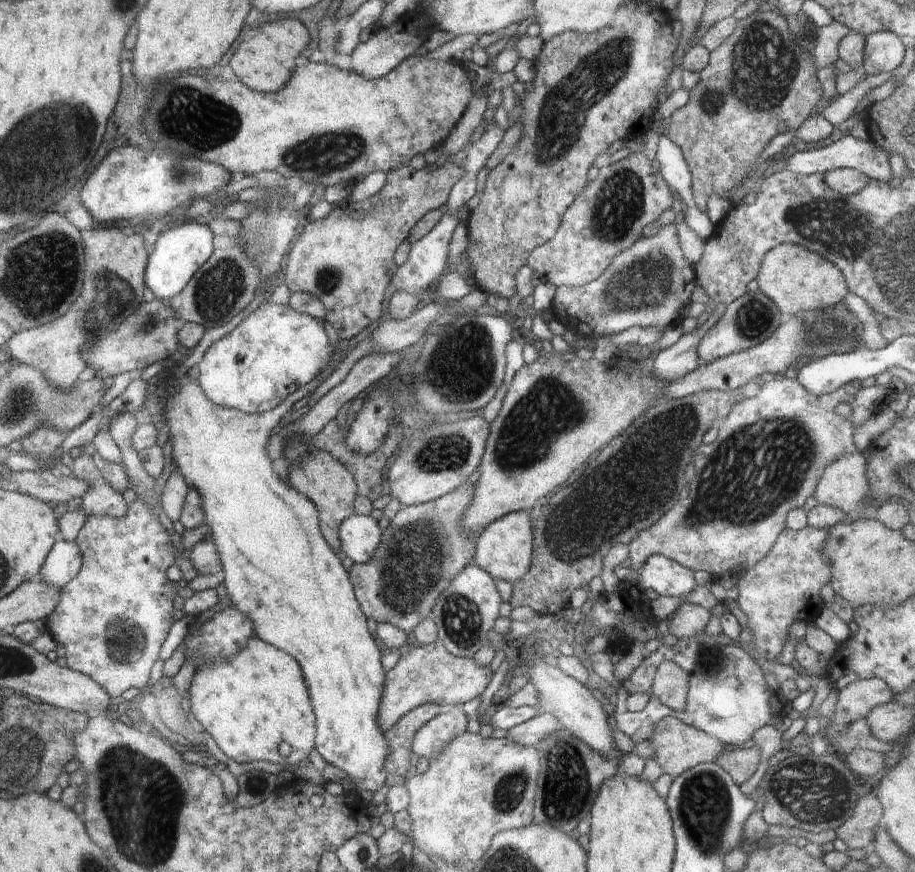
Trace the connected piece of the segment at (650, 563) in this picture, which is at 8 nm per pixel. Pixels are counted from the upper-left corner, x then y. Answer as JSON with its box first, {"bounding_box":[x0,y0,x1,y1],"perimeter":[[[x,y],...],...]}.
{"bounding_box":[631,555,697,596],"perimeter":[[[652,555],[644,566],[635,572],[631,570],[632,580],[641,590],[654,590],[659,596],[682,596],[697,587],[694,572],[664,555]]]}

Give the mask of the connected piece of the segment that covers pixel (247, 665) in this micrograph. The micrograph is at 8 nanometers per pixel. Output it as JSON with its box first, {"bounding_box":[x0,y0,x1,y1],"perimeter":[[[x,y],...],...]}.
{"bounding_box":[189,635,316,766],"perimeter":[[[255,635],[244,646],[240,646],[234,656],[222,660],[220,664],[222,666],[216,662],[214,670],[210,670],[210,664],[200,665],[189,688],[190,714],[214,738],[216,746],[228,758],[240,763],[268,760],[286,766],[308,759],[308,754],[315,748],[316,724],[306,680],[298,662]]]}

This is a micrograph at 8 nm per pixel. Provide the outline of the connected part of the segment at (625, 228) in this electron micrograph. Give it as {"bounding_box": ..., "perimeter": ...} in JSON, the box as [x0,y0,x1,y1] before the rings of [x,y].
{"bounding_box":[527,153,674,287],"perimeter":[[[630,153],[626,158],[598,169],[598,174],[592,182],[584,186],[584,190],[576,196],[570,208],[564,212],[562,222],[554,238],[536,246],[527,265],[534,270],[537,281],[544,281],[555,287],[558,285],[582,286],[596,280],[602,274],[612,258],[630,248],[634,242],[643,237],[643,229],[656,222],[664,210],[668,210],[674,202],[674,195],[668,183],[662,178],[660,171],[652,167],[645,154]]]}

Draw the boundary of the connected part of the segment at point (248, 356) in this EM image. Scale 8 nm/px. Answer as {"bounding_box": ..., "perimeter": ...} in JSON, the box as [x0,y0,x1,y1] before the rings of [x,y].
{"bounding_box":[193,297,334,414],"perimeter":[[[268,297],[256,310],[250,312],[230,333],[214,341],[193,371],[204,396],[218,406],[234,408],[252,414],[274,410],[292,392],[311,382],[326,367],[334,348],[324,330],[324,321],[296,312],[290,304],[274,304]]]}

